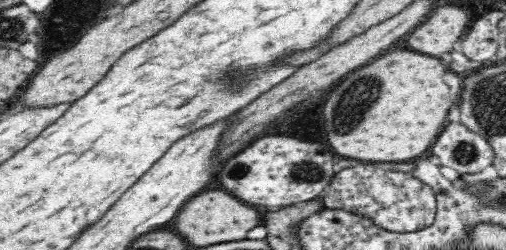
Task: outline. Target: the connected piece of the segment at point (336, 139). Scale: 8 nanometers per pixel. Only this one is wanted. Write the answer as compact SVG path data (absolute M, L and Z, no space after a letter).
M397 50L377 58L375 62L371 62L361 70L347 74L333 88L333 92L325 102L329 144L341 156L355 160L369 160L369 163L398 164L425 154L433 146L437 136L445 130L449 108L453 106L449 86L443 82L445 72L447 66L443 66L433 56L411 52L411 50Z

